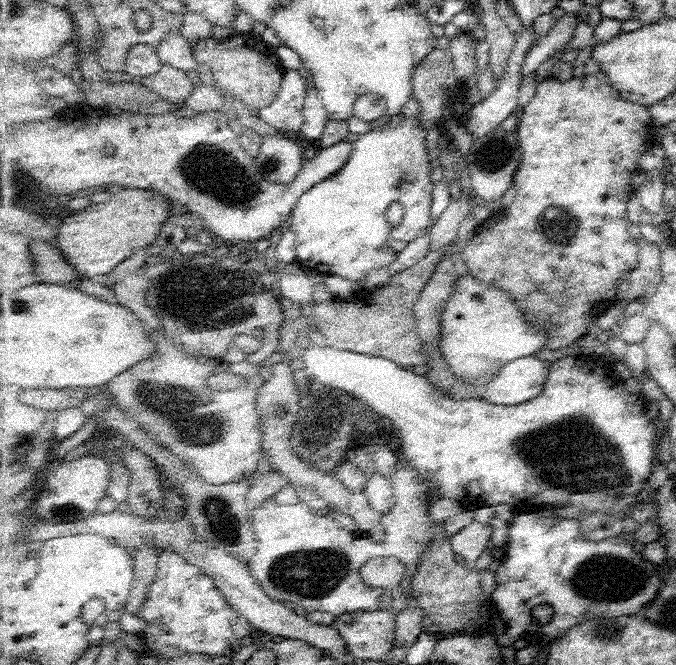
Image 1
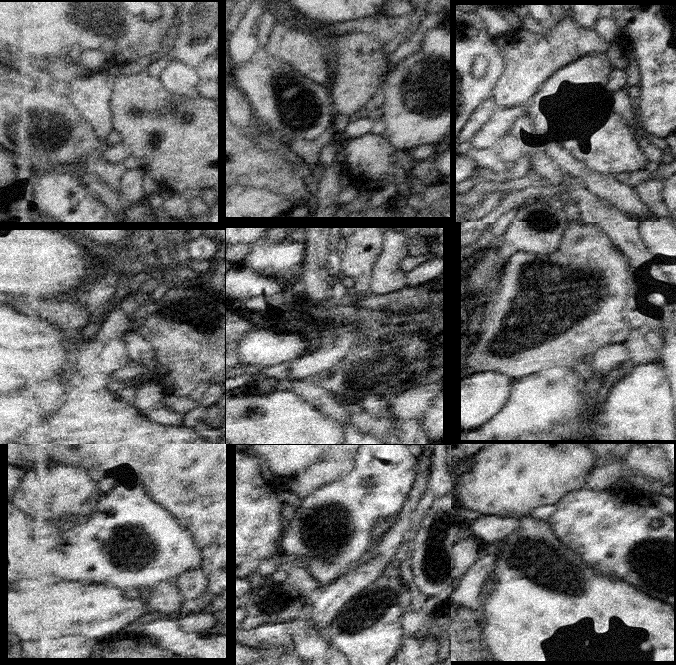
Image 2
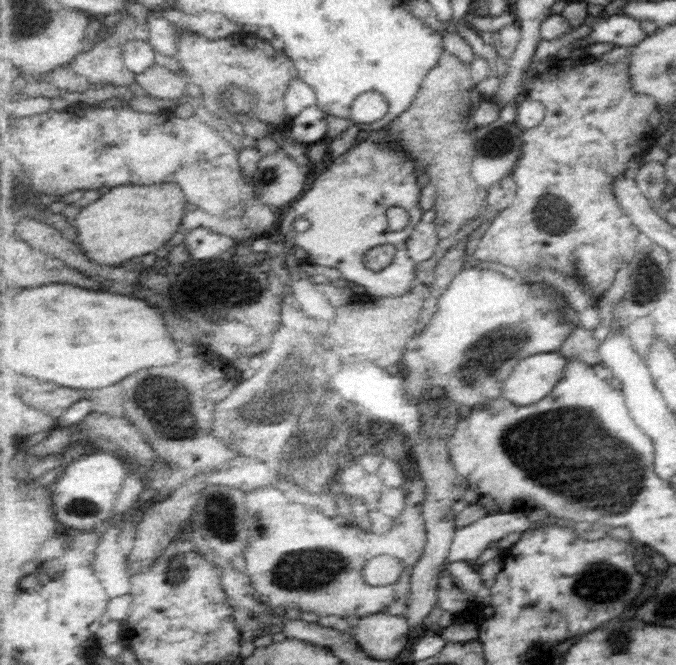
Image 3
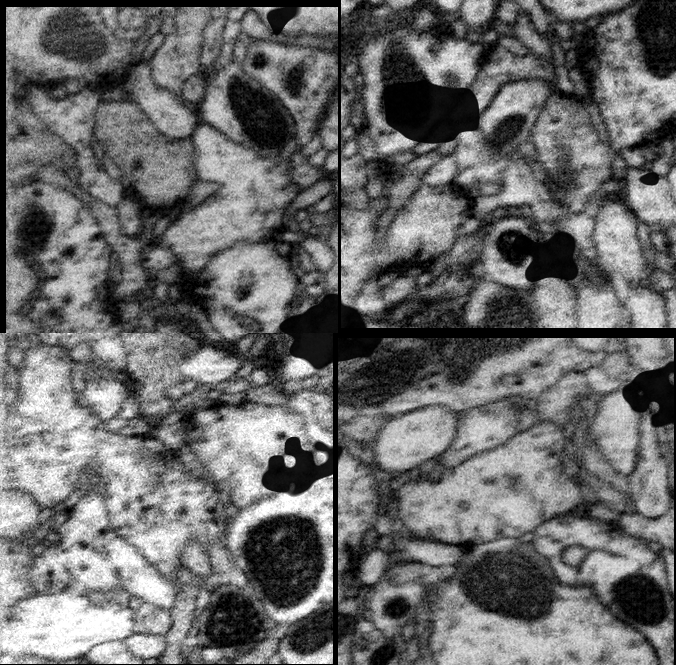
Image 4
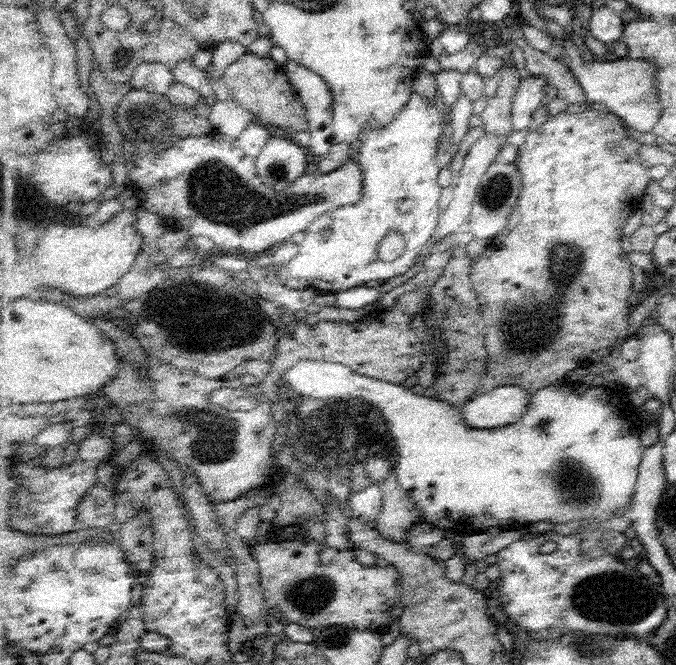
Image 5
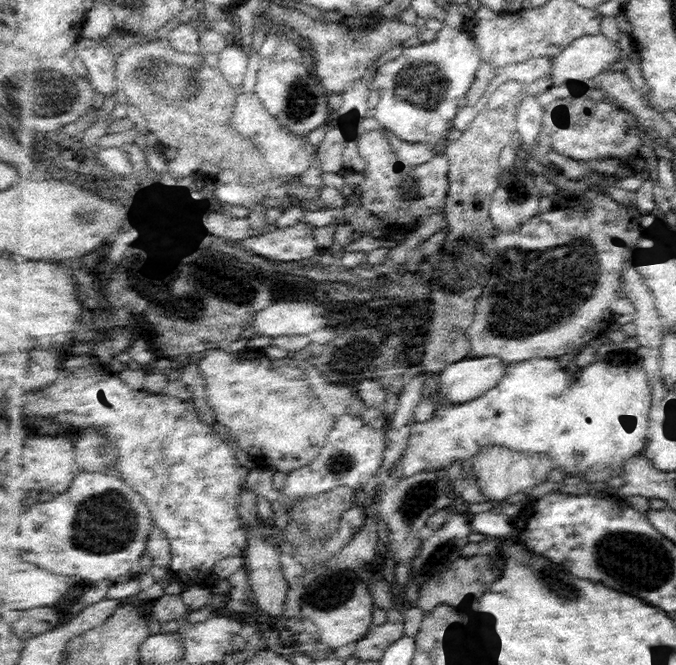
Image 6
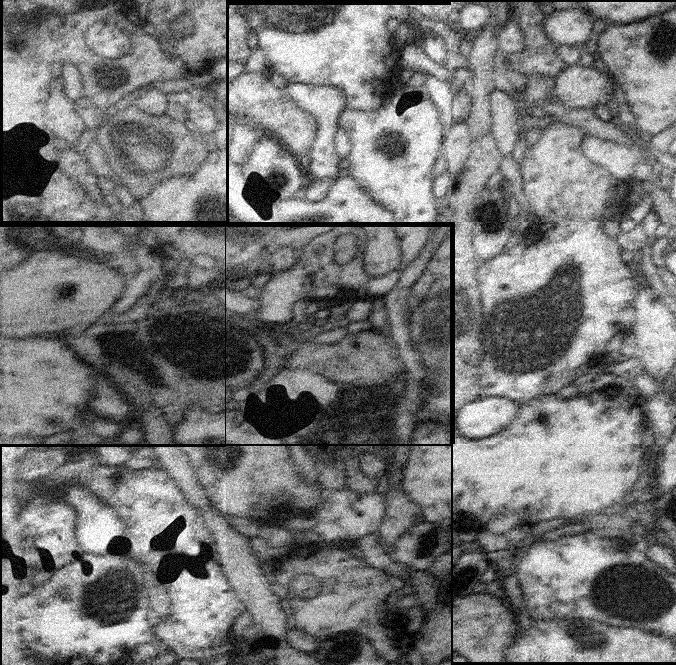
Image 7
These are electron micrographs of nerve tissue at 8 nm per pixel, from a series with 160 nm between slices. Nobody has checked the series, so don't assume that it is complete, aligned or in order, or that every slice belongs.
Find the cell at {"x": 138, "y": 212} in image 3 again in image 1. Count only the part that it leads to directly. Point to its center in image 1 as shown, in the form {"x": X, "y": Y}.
{"x": 104, "y": 235}

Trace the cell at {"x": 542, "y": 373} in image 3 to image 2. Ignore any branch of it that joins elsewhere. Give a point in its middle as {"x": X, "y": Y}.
{"x": 472, "y": 404}

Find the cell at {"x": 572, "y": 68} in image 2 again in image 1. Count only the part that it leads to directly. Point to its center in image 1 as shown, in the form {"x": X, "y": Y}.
{"x": 646, "y": 65}

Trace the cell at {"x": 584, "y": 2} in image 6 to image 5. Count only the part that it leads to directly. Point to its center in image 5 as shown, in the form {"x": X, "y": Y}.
{"x": 604, "y": 24}

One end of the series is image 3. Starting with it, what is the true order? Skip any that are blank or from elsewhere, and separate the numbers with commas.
3, 1, 5, 7, 6, 2, 4

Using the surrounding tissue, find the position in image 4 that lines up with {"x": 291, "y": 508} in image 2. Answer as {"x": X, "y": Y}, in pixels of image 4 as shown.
{"x": 247, "y": 526}

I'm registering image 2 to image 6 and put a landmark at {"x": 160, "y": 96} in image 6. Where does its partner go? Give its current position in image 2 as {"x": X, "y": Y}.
{"x": 156, "y": 127}

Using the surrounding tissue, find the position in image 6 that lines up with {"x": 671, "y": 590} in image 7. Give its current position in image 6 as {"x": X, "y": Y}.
{"x": 668, "y": 559}

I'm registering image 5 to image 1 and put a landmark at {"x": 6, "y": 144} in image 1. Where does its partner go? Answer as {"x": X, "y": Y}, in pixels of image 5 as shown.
{"x": 10, "y": 156}

